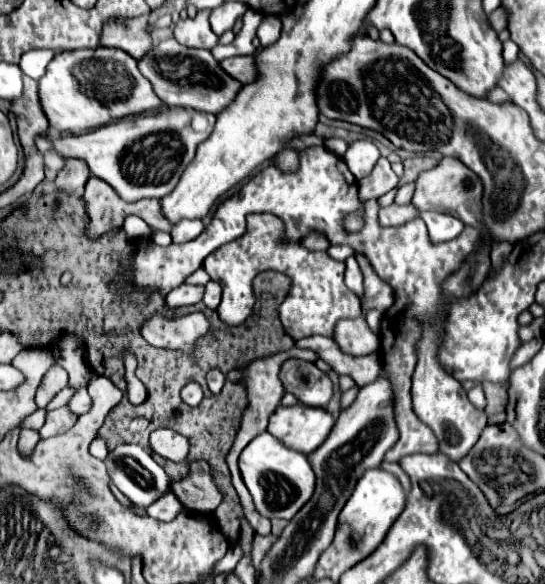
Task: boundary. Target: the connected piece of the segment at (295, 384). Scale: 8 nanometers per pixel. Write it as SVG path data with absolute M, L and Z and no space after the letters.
M288 359L280 369L280 381L288 393L310 407L326 407L332 397L332 381L314 363Z

